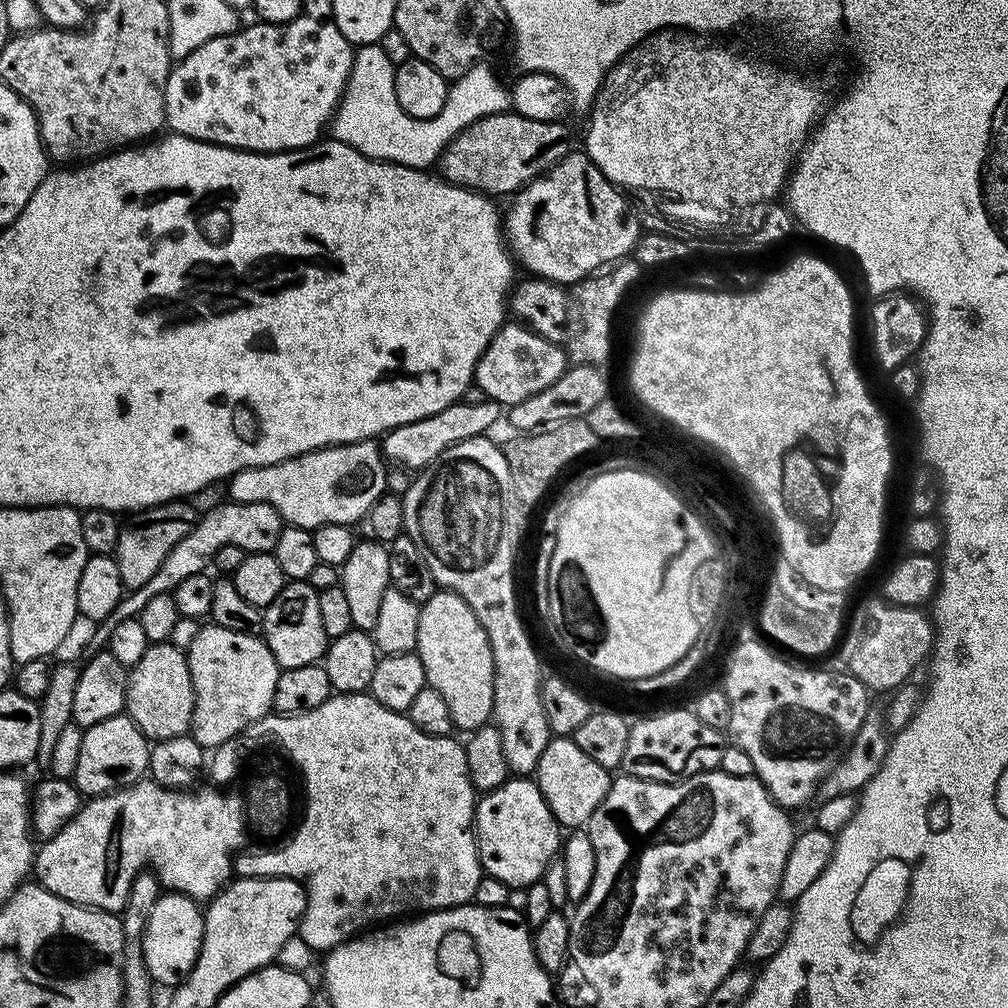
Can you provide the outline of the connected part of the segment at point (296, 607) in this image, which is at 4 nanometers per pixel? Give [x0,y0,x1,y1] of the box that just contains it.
[262,580,330,669]

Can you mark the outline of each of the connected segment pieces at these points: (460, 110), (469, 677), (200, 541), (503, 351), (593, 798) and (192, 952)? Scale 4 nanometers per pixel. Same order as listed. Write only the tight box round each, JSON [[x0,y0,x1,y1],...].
[[330,43,505,170],[415,590,494,730],[114,502,286,620],[474,322,570,406],[534,738,613,830],[144,891,204,986]]

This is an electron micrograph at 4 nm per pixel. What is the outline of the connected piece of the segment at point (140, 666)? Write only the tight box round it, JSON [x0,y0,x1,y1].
[124,642,194,742]

